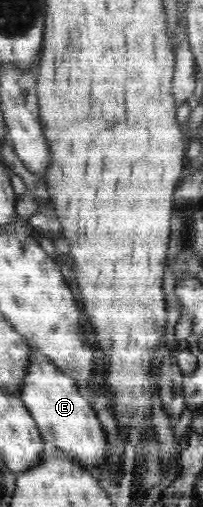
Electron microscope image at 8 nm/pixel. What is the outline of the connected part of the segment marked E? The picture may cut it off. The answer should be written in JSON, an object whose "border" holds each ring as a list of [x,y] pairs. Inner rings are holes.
{"border":[[[35,351],[35,360],[31,360],[31,372],[27,372],[27,380],[22,381],[23,396],[18,397],[38,425],[47,452],[55,449],[63,451],[63,454],[69,452],[73,456],[73,462],[81,462],[83,466],[97,466],[99,462],[105,462],[109,456],[105,431],[101,430],[92,403],[79,392],[71,377],[55,367],[51,359]]]}

